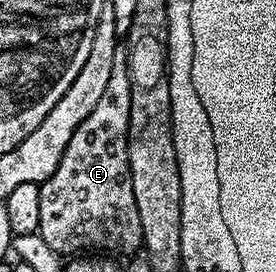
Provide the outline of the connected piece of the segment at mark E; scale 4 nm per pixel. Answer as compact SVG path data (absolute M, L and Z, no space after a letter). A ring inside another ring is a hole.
M120 51L115 54L115 58L113 59L113 75L109 78L109 84L106 85L105 92L101 94L101 99L97 102L97 107L93 107L93 112L89 115L89 119L85 119L85 123L81 123L81 127L77 127L77 131L73 131L73 139L69 139L69 147L65 147L65 155L61 155L61 163L57 167L57 171L53 171L51 178L39 185L39 190L41 191L41 223L39 224L39 233L45 239L45 243L49 243L49 247L53 247L53 251L57 254L66 255L66 253L71 253L67 255L87 255L92 251L102 251L107 255L115 255L111 253L132 255L138 252L143 244L141 215L137 215L137 199L133 199L133 183L131 182L131 168L129 167L129 155L127 154L130 102L131 80L129 79L129 71L127 70L127 55L126 52Z

